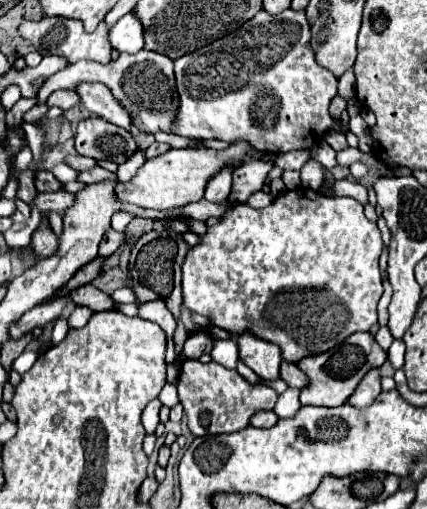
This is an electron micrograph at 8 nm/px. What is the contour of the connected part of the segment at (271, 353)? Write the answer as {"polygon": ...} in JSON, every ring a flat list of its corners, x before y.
{"polygon":[[242,334,238,336,238,350,240,358,246,366,250,366,260,378,274,380,278,378,282,354,278,346,272,342,262,342,260,338,254,338,252,334]]}

